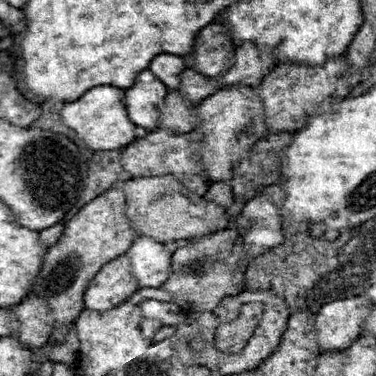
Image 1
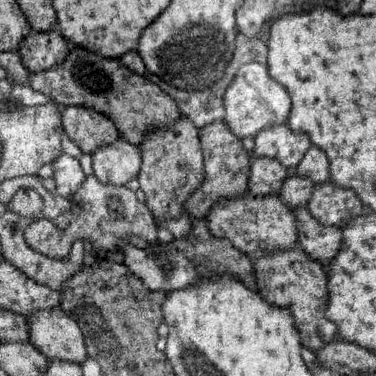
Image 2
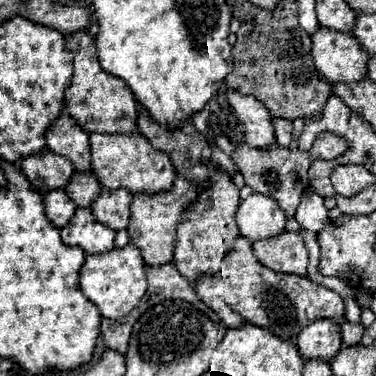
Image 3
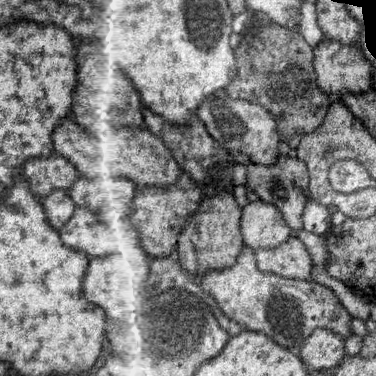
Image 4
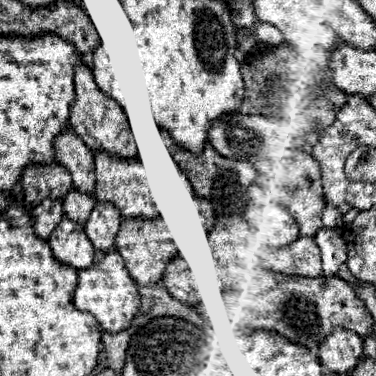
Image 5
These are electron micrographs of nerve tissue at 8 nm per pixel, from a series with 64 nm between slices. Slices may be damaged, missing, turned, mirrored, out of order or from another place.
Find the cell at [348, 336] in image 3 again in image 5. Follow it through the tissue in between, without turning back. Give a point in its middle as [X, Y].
[371, 344]

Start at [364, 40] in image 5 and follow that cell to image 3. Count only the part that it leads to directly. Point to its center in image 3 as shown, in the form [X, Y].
[333, 12]

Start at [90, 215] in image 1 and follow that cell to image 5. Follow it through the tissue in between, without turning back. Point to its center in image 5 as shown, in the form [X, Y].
[305, 308]

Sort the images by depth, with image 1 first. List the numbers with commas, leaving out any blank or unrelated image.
1, 2, 3, 4, 5

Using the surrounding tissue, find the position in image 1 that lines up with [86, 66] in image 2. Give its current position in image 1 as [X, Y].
[46, 284]

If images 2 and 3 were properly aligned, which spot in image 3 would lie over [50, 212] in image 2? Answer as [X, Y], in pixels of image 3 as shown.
[328, 171]

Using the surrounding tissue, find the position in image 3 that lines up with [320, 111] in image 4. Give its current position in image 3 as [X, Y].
[320, 109]

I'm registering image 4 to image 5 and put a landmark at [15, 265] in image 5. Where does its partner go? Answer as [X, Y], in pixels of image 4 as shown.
[25, 260]

